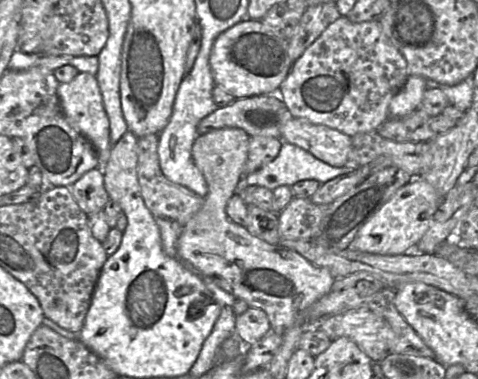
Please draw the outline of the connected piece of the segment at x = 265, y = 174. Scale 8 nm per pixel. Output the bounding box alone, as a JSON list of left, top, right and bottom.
[243,141,356,191]

